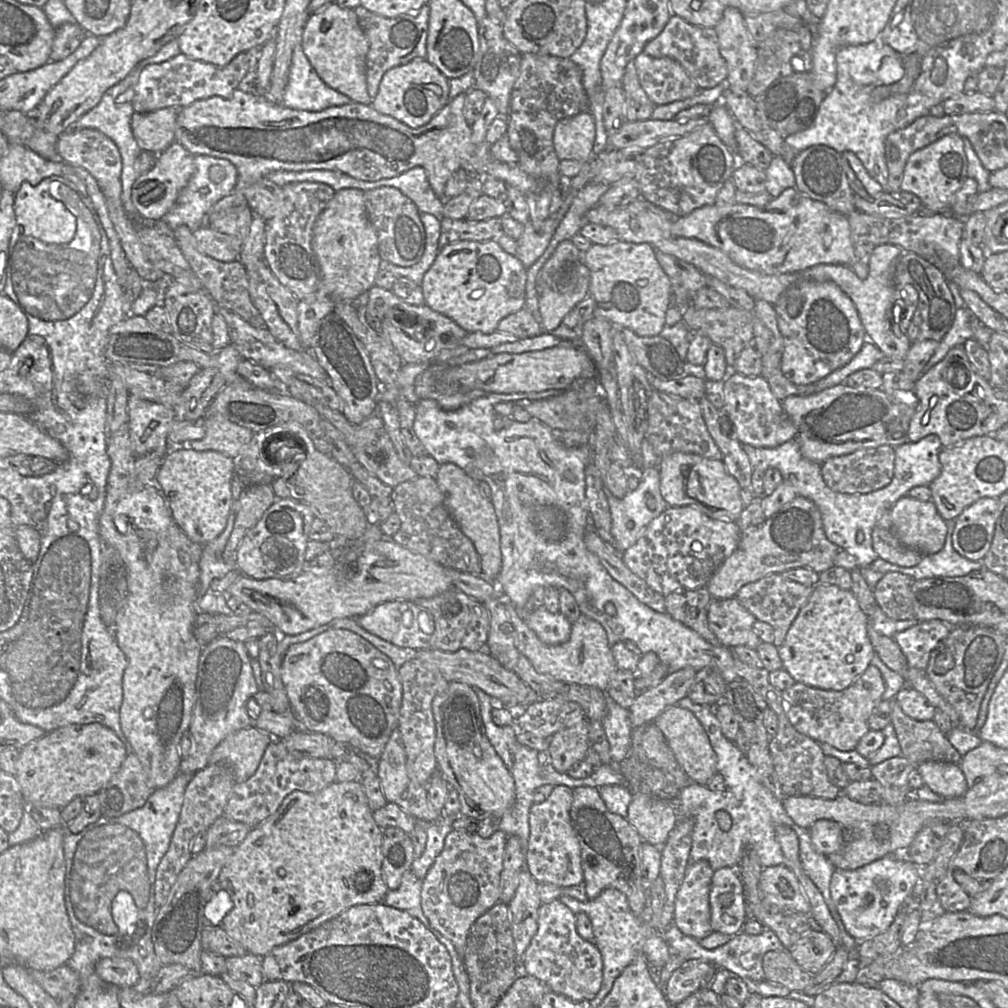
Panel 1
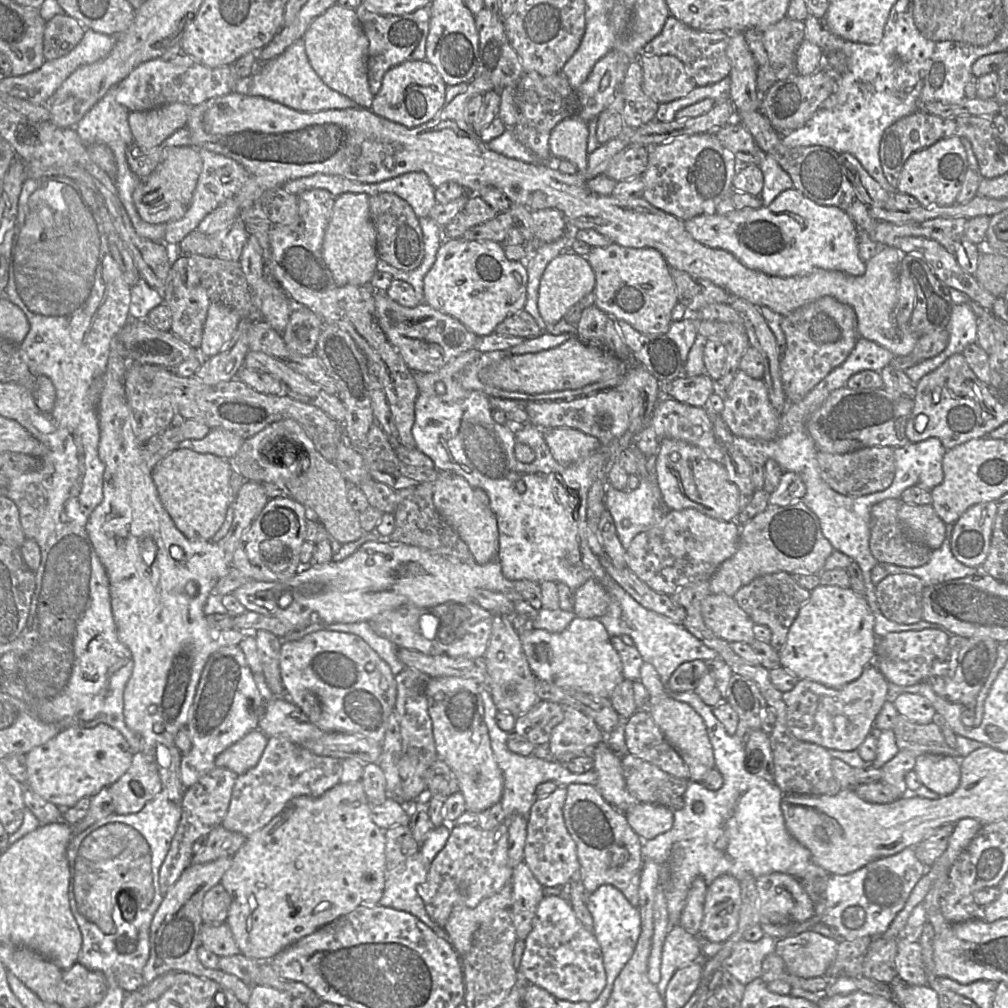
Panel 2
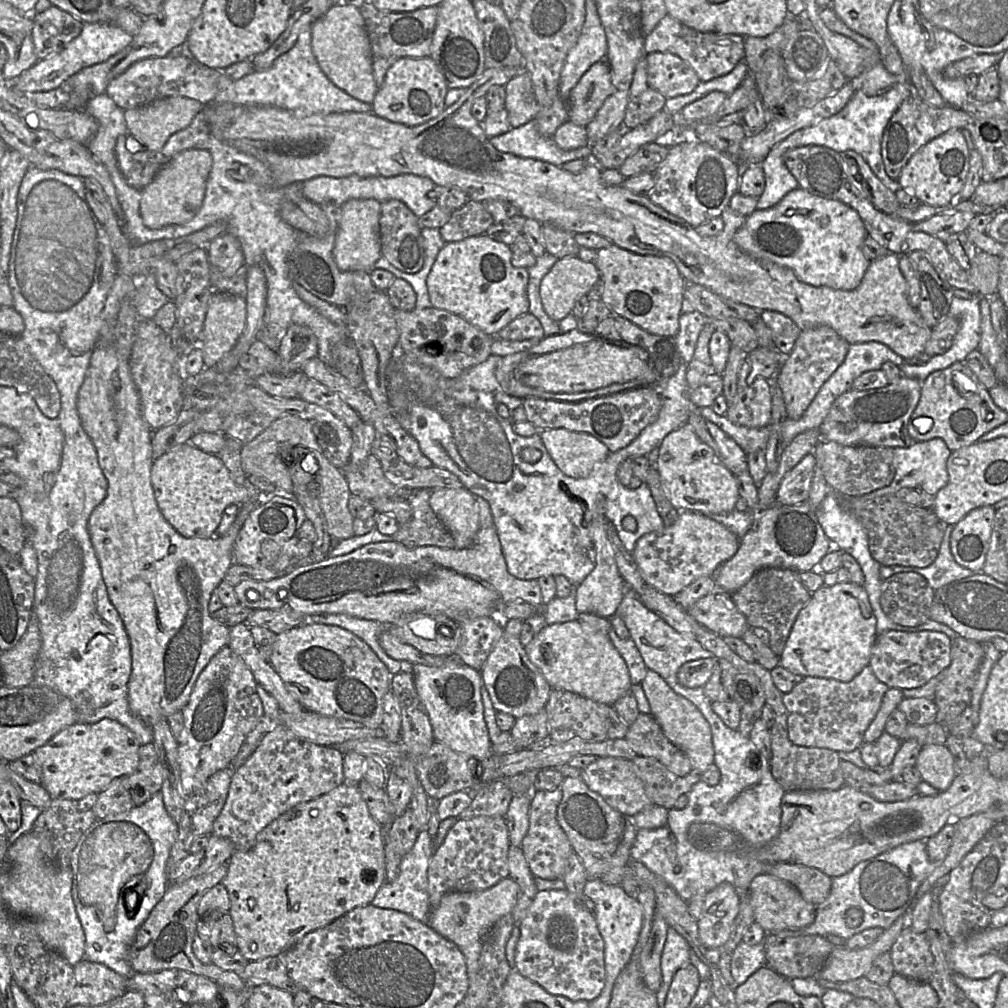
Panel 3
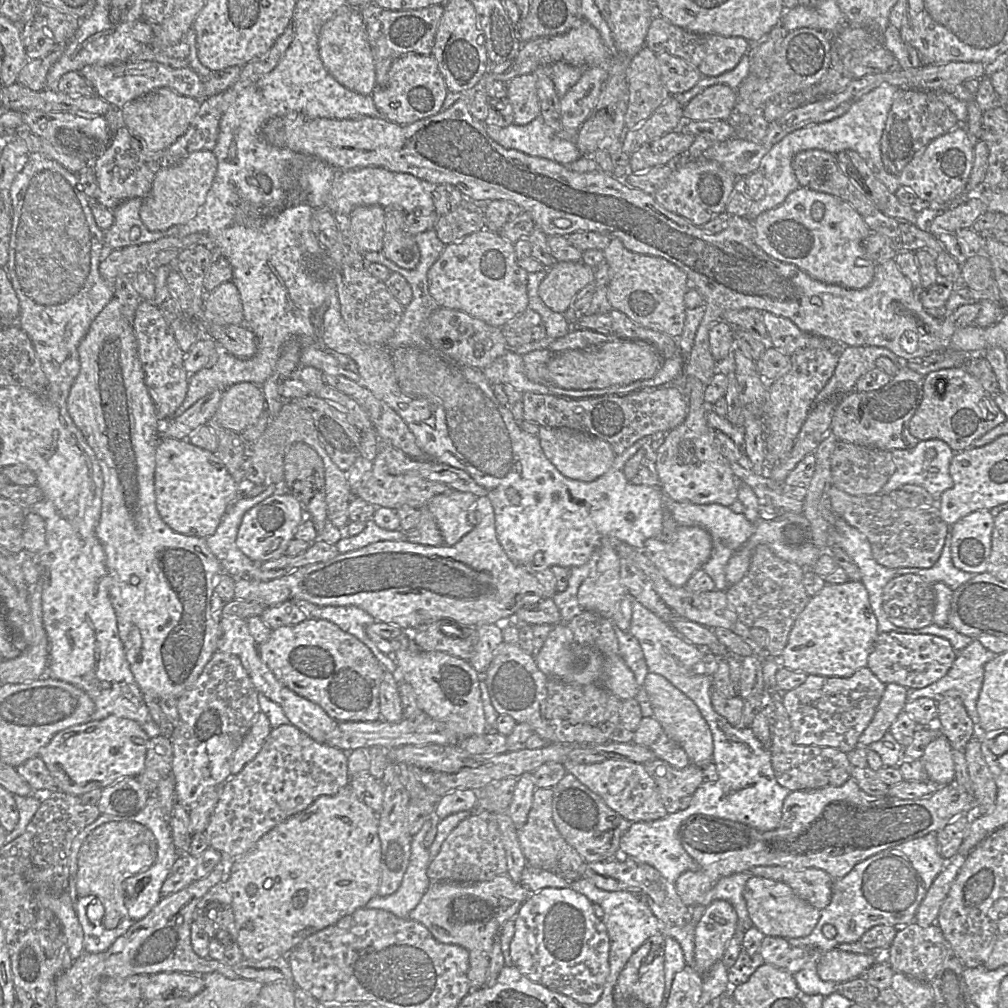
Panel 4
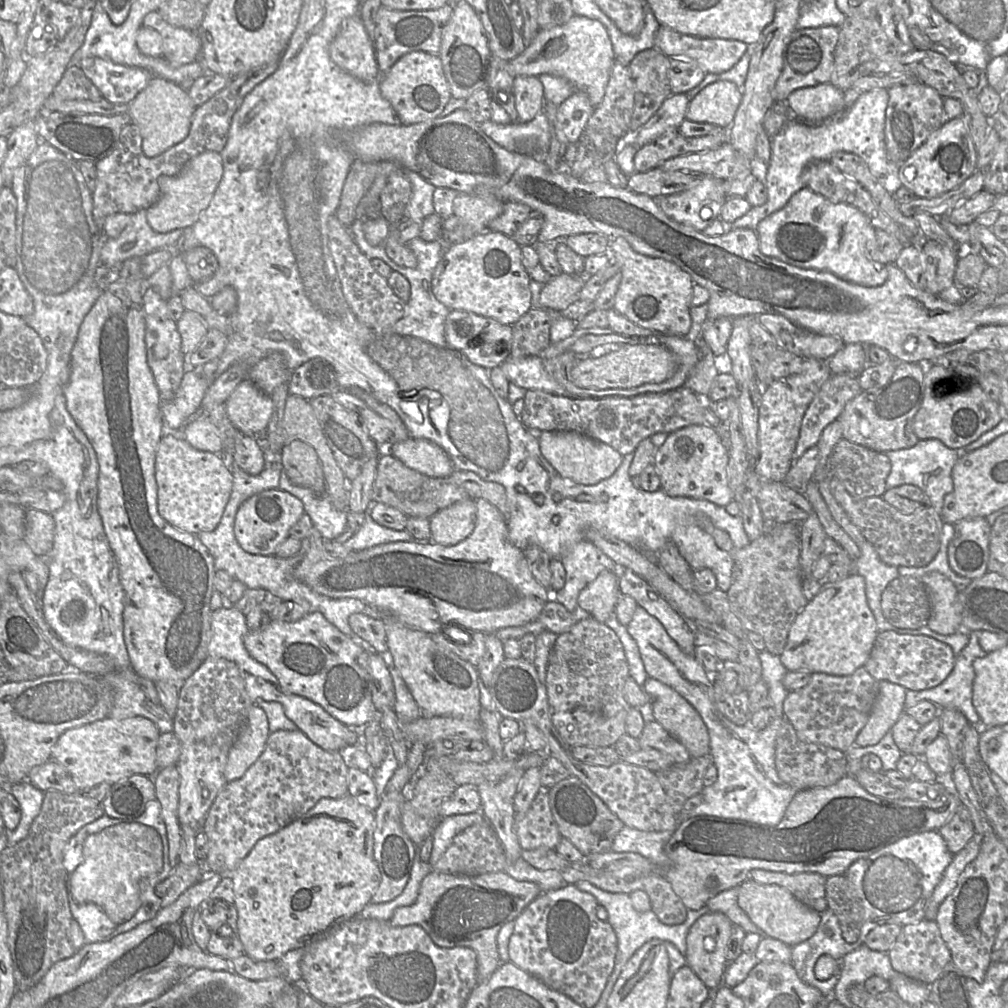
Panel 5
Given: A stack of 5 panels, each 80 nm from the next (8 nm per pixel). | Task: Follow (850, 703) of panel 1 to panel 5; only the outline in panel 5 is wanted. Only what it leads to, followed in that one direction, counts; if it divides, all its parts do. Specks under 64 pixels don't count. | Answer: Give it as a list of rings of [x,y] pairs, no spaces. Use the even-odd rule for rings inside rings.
[[[865,666],[846,676],[812,673],[805,687],[789,691],[783,704],[784,713],[800,740],[845,752],[855,745],[856,736],[866,724],[878,692],[879,681]]]

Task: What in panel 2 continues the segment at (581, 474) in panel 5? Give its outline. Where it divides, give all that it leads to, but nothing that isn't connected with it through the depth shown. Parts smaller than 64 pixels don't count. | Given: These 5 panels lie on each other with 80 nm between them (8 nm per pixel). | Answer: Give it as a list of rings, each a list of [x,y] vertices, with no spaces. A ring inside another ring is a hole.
[[[560,426],[542,430],[552,456],[563,466],[568,466],[602,447],[595,436],[576,428]]]

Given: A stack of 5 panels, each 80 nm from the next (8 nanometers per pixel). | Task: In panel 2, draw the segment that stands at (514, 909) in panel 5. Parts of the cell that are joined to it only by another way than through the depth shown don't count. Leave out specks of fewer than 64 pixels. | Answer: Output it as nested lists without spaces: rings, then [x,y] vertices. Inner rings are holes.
[[[507,884],[497,893],[482,899],[474,908],[455,906],[443,929],[458,955],[464,956],[469,951],[473,935],[482,924],[491,920],[497,912],[509,909],[511,904],[512,889]]]

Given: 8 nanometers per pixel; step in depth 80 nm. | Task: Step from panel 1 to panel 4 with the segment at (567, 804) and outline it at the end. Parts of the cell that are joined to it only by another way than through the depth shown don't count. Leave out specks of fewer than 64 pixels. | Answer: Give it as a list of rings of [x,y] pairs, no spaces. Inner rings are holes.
[[[536,788],[528,819],[518,829],[518,840],[528,866],[556,868],[567,845],[554,823],[552,804],[553,790]]]

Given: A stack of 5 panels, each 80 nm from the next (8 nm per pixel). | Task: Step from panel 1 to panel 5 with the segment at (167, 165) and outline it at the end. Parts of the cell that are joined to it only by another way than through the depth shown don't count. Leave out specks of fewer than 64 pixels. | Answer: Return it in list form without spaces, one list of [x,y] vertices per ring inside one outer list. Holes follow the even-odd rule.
[[[203,152],[190,159],[175,176],[160,176],[157,180],[161,195],[145,210],[149,226],[158,233],[184,229],[193,225],[206,209],[223,175],[222,158],[218,152]]]

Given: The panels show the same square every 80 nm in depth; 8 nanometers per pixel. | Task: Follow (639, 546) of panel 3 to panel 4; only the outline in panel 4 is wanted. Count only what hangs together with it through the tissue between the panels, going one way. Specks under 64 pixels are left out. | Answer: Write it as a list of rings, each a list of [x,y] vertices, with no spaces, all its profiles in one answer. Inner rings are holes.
[[[678,526],[672,540],[664,542],[657,537],[648,539],[643,547],[653,564],[666,580],[676,587],[686,585],[690,577],[709,560],[712,553],[712,538],[699,526]]]

